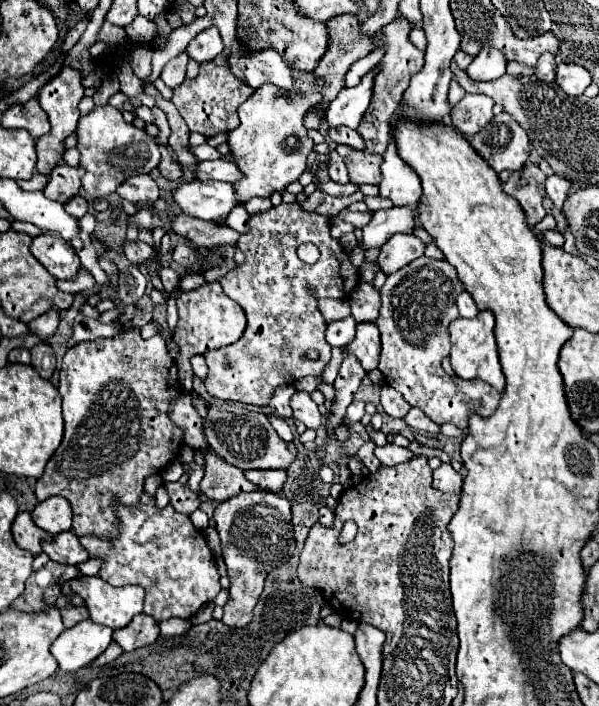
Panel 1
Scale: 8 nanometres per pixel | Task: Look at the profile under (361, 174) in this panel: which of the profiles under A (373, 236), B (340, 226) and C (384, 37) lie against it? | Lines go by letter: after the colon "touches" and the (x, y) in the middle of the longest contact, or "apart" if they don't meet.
A: apart
B: apart
C: touches (372, 152)

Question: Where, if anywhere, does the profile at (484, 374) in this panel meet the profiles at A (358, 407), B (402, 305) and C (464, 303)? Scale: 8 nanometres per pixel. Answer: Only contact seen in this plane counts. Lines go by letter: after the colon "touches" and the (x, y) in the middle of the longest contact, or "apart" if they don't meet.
A: apart
B: touches (480, 380)
C: touches (470, 318)

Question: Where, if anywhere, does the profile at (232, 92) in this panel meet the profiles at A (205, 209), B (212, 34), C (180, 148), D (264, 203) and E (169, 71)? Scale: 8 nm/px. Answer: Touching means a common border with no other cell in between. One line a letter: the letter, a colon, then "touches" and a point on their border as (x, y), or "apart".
A: apart
B: touches (212, 59)
C: touches (180, 115)
D: apart
E: touches (180, 83)

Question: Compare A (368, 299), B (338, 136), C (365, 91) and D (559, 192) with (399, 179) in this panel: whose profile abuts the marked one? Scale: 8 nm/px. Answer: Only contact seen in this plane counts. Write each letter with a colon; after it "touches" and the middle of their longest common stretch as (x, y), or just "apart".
A: apart
B: apart
C: apart
D: apart

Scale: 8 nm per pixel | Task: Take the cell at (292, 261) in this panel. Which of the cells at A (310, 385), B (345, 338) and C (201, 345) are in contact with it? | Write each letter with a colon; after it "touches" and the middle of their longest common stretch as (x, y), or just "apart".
A: touches (306, 376)
B: touches (325, 337)
C: touches (244, 314)

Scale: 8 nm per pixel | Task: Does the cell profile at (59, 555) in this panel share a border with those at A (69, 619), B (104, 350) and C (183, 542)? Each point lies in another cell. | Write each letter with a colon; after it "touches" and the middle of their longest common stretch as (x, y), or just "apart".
A: apart
B: touches (75, 533)
C: touches (84, 547)

